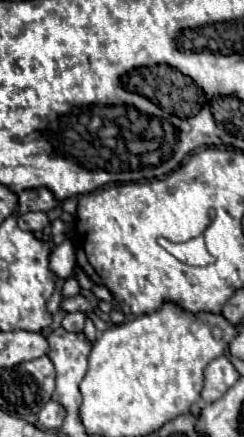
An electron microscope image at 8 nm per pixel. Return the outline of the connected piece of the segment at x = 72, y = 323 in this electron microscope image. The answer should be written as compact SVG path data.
M71 312L63 318L63 328L69 330L69 332L83 332L83 326L85 326L85 314L83 312Z

